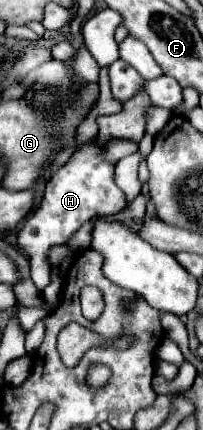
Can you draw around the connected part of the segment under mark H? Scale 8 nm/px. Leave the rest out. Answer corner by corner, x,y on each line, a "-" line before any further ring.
87,144
79,148
69,158
69,162
63,168
59,168
47,182
41,204
35,208
35,212
31,212
23,228
17,232
17,246
31,262
31,280
35,282
39,292
49,284
51,264
47,260
47,254
53,246
65,244
69,236
77,228
81,228
87,220
99,214
105,214
105,216
117,214
127,206
125,194
121,194
121,188
115,186
113,182
113,170
115,170
115,164
105,162
101,148
95,144

